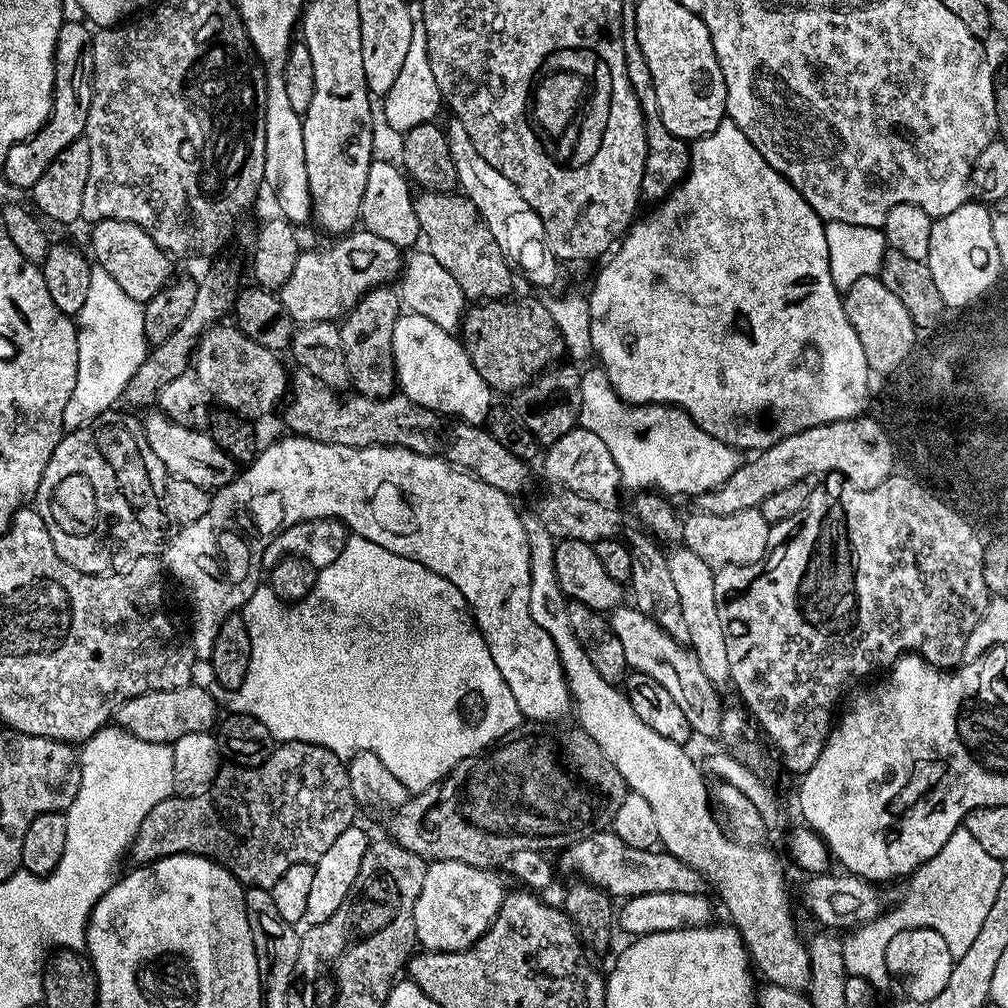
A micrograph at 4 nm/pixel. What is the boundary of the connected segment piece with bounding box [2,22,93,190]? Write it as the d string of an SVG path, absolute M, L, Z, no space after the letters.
M87 23L61 24L56 43L52 112L47 122L29 140L18 142L12 147L10 154L6 154L6 162L2 166L3 179L14 187L31 190L38 178L46 174L46 166L50 166L50 162L54 162L54 158L58 158L58 154L62 154L62 150L70 146L70 142L83 137L92 97L92 38L93 33Z

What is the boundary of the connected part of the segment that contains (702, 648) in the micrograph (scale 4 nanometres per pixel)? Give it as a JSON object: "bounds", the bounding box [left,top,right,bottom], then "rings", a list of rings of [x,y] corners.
{"bounds":[667,546,730,686],"rings":[[[683,546],[673,548],[676,549],[673,552],[669,551],[667,558],[670,562],[670,575],[678,593],[678,602],[682,605],[682,622],[686,622],[687,643],[690,645],[691,652],[698,658],[698,662],[702,666],[702,674],[706,674],[708,681],[717,686],[727,685],[729,683],[730,662],[726,662],[726,642],[722,634],[722,618],[718,618],[718,602],[714,598],[716,573],[711,564],[702,562],[702,558],[698,558],[698,554],[694,554],[694,550]]]}

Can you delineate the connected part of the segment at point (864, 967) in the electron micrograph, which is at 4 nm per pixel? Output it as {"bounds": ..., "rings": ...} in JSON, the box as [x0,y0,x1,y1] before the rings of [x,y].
{"bounds":[840,826,1005,985],"rings":[[[962,826],[956,828],[954,834],[946,838],[942,850],[938,850],[934,858],[912,873],[904,896],[888,913],[885,911],[877,915],[845,935],[848,937],[840,944],[845,973],[862,978],[871,985],[875,980],[886,980],[886,946],[890,938],[894,938],[894,934],[902,934],[902,930],[929,928],[942,934],[954,958],[966,954],[978,935],[976,928],[980,924],[980,917],[990,910],[1005,874],[1002,861],[986,854],[983,846],[971,836],[970,830]]]}

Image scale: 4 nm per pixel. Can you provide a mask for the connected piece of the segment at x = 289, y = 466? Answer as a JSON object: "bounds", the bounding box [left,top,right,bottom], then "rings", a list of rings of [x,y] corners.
{"bounds":[162,434,570,722],"rings":[[[284,434],[281,440],[274,441],[269,448],[261,447],[257,451],[255,460],[251,461],[245,468],[248,469],[245,472],[243,469],[225,488],[219,489],[213,495],[210,502],[210,510],[206,510],[206,514],[202,514],[202,518],[198,518],[198,522],[190,522],[183,525],[177,531],[180,533],[177,536],[175,533],[167,541],[162,553],[163,563],[166,565],[171,579],[173,576],[178,583],[184,584],[186,591],[192,592],[192,612],[196,615],[196,621],[192,624],[190,647],[197,657],[211,657],[212,647],[218,638],[220,623],[228,616],[233,615],[234,610],[243,609],[244,603],[250,598],[250,594],[254,594],[254,590],[258,587],[256,571],[262,568],[260,555],[263,553],[265,546],[272,541],[273,536],[283,530],[283,528],[289,528],[303,520],[330,518],[331,520],[342,521],[351,535],[361,536],[370,542],[378,542],[378,546],[386,546],[386,550],[390,550],[394,554],[402,554],[402,558],[410,558],[414,562],[422,562],[422,566],[434,570],[434,574],[442,574],[442,578],[454,582],[454,586],[458,586],[458,590],[462,590],[462,598],[466,598],[468,611],[471,612],[472,619],[475,620],[476,627],[480,629],[482,638],[490,650],[490,658],[494,658],[494,666],[498,666],[506,686],[510,686],[510,694],[514,694],[514,702],[518,704],[518,710],[525,721],[556,722],[561,719],[559,716],[564,716],[567,712],[570,712],[568,679],[564,677],[564,667],[558,658],[558,650],[554,646],[554,638],[550,638],[550,634],[546,634],[546,630],[542,630],[542,626],[538,626],[538,622],[534,622],[534,618],[530,618],[530,542],[526,540],[524,516],[522,512],[519,512],[512,505],[515,504],[513,497],[507,496],[505,492],[490,486],[484,480],[478,480],[475,476],[463,470],[457,470],[453,465],[440,458],[420,456],[417,452],[411,452],[405,448],[351,448],[350,446],[338,446],[337,444],[318,442],[317,440],[311,440],[305,436],[295,434]]]}

